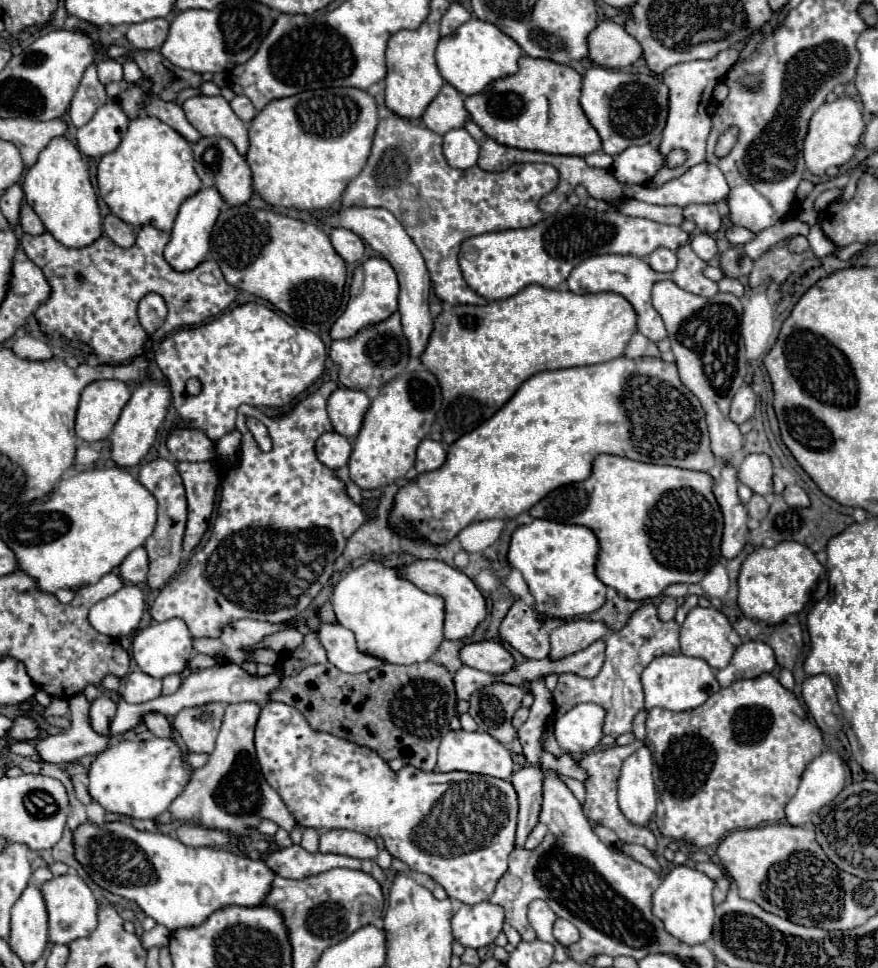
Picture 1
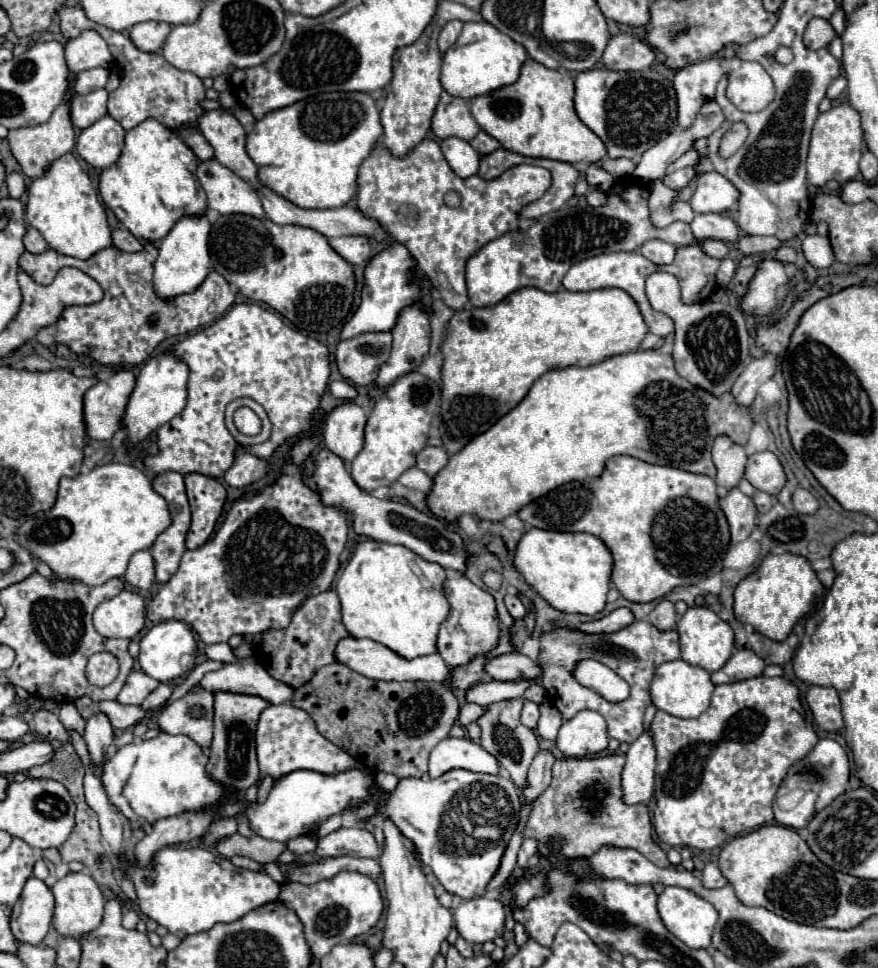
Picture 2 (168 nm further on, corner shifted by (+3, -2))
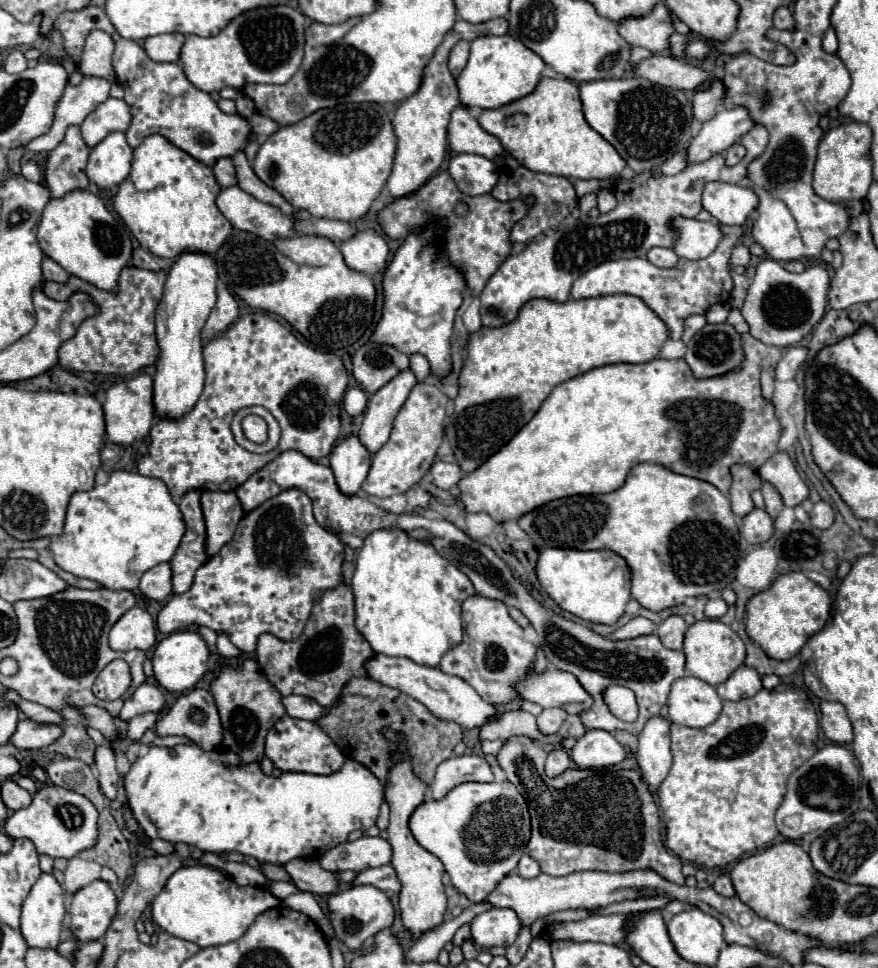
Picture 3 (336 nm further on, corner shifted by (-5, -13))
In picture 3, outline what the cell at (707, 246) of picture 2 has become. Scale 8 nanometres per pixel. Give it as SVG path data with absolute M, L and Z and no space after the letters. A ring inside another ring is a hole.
M738 244L738 246L732 250L730 262L732 262L734 266L748 266L750 260L752 260L752 254L750 254L750 250L748 250L744 244Z

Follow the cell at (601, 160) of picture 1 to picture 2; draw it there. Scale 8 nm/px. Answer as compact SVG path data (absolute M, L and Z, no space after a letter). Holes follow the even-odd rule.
M590 163L590 165L586 167L586 181L588 181L588 185L594 187L594 189L608 191L610 185L614 183L614 177L612 177L608 171L604 171L598 163Z

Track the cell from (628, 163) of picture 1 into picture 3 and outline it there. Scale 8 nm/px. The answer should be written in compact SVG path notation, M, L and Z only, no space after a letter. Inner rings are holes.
M744 106L718 110L716 116L706 120L702 130L692 138L688 146L688 162L704 162L714 154L726 152L754 126L756 122Z

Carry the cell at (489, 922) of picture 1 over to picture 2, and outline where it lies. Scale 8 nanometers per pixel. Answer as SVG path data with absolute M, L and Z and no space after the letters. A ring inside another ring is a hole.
M494 897L462 901L454 909L454 925L468 943L486 943L504 933L504 905Z

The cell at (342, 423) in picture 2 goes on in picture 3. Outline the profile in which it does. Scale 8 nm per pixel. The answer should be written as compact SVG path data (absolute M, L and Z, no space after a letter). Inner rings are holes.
M348 436L330 454L330 468L342 494L354 496L362 488L370 468L370 454L360 444L358 436Z

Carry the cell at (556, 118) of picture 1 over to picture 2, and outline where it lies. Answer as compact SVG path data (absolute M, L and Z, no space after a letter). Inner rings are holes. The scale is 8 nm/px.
M532 59L522 65L516 83L474 97L470 101L470 113L480 129L504 149L526 157L546 157L566 163L596 163L606 157L606 147L600 137L574 111L574 79Z

